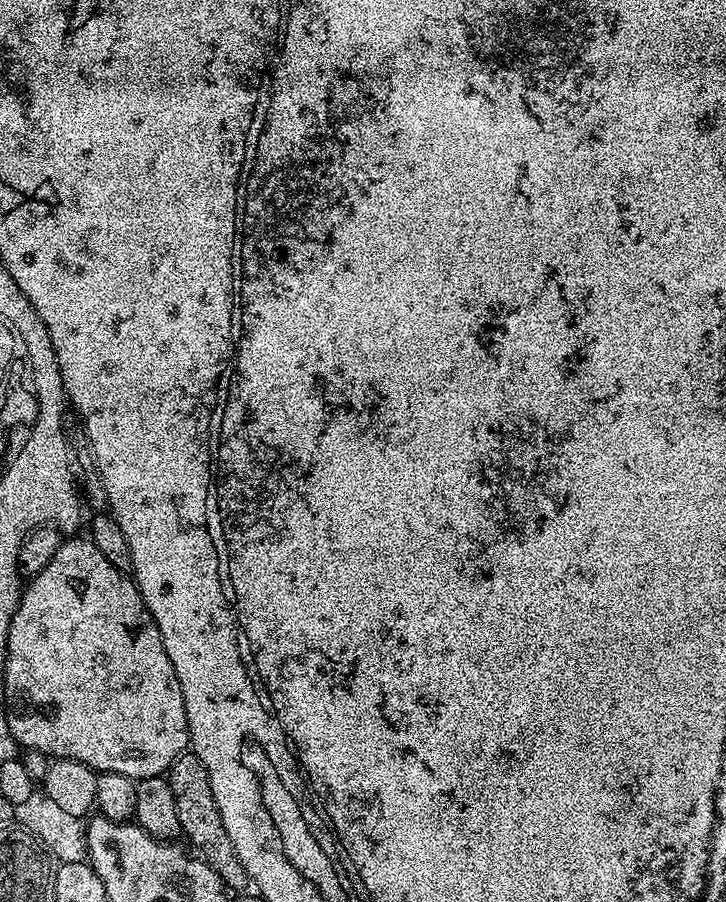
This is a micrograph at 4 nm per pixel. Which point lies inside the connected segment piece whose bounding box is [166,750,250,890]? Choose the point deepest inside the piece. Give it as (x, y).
(200, 823)

